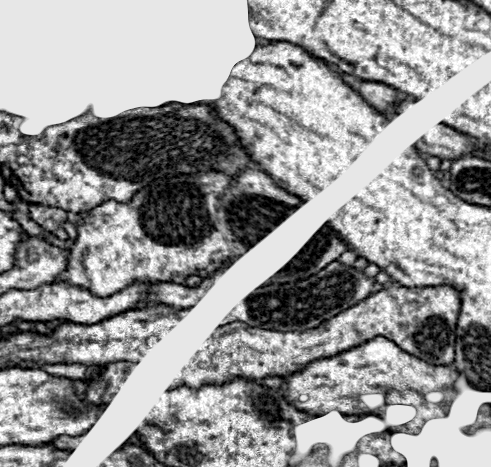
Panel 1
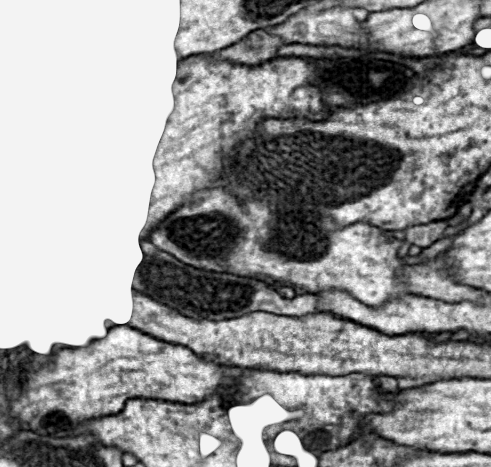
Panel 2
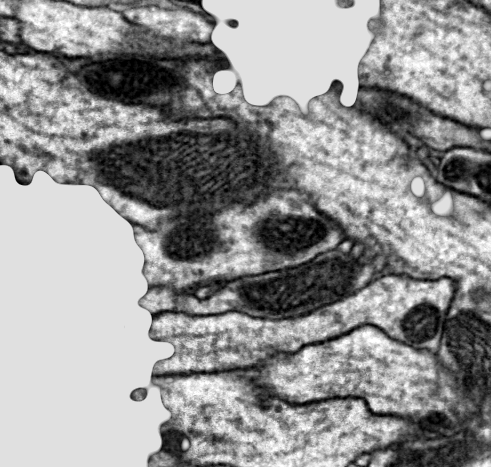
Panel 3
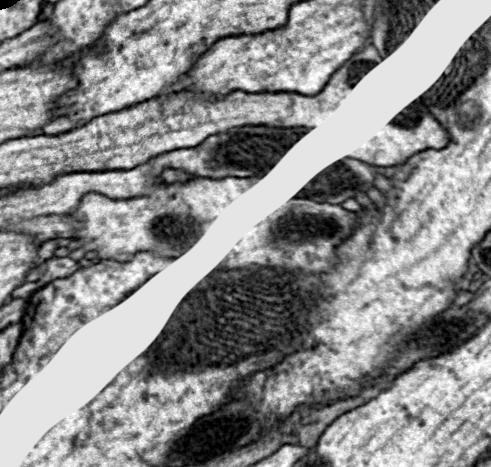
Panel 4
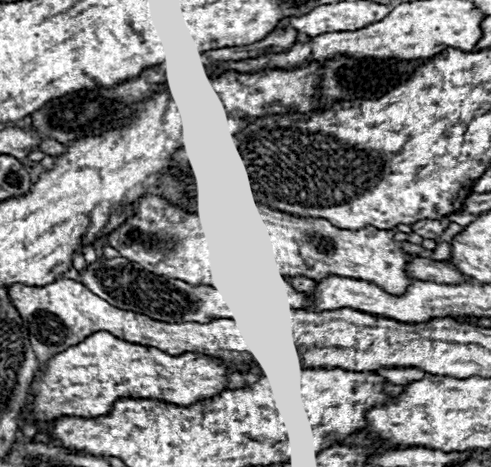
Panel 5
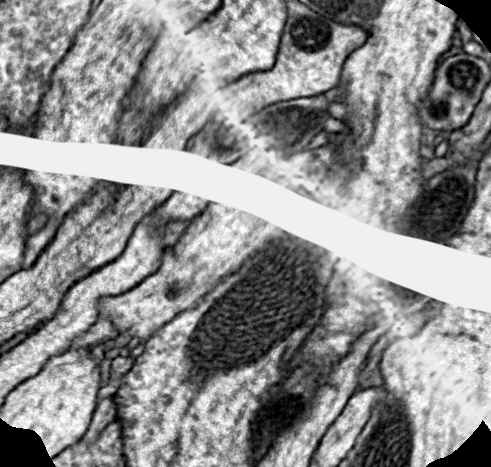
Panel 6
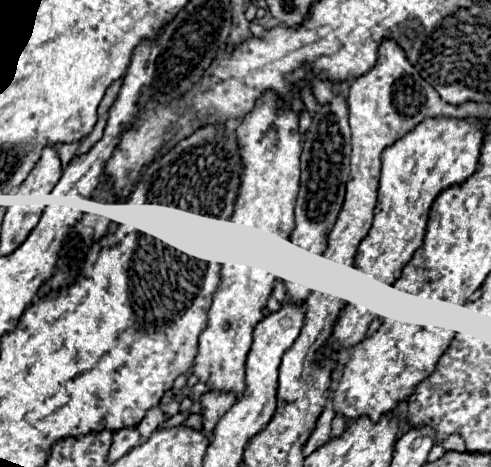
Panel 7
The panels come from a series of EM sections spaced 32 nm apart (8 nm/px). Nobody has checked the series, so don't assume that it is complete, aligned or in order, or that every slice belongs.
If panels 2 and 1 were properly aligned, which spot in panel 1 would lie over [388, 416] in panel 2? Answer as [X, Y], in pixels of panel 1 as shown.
[93, 406]

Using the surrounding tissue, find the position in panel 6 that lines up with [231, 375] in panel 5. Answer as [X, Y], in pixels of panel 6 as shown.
[144, 99]

